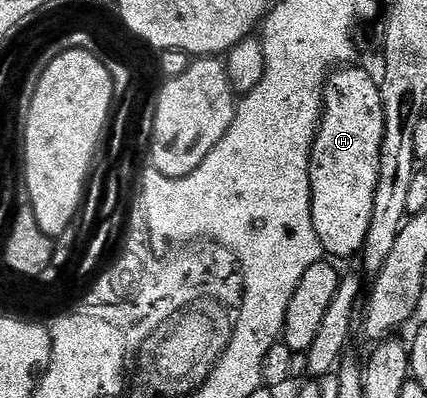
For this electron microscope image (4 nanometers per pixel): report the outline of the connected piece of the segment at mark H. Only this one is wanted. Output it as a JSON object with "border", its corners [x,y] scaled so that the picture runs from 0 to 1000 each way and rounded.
{"border":[[[796,171],[756,219],[756,294],[738,359],[728,374],[728,540],[733,573],[742,573],[742,603],[754,636],[785,648],[822,648],[848,631],[855,593],[864,593],[864,563],[874,553],[874,492],[883,482],[883,442],[892,412],[892,362],[902,291],[897,289],[897,229],[850,176]]]}

